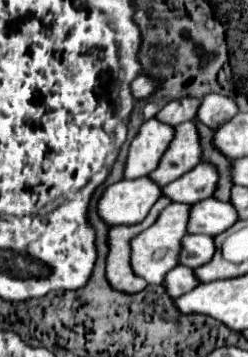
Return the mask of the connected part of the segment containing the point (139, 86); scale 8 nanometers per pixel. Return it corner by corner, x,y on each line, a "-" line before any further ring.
140,75
130,83
130,91
134,99
146,99
148,95
152,95
154,89
156,89
156,81
150,79
148,75

